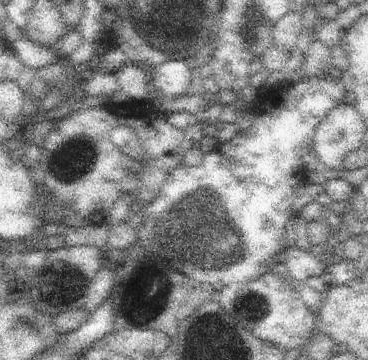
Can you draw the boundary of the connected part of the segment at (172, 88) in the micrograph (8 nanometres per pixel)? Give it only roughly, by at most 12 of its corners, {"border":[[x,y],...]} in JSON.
{"border":[[182,60],[152,70],[150,86],[174,100],[192,92],[192,70]]}

